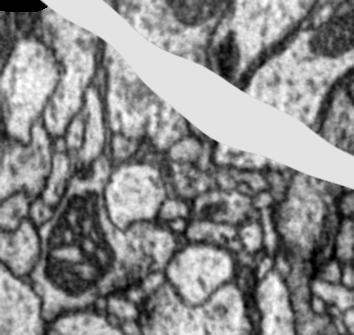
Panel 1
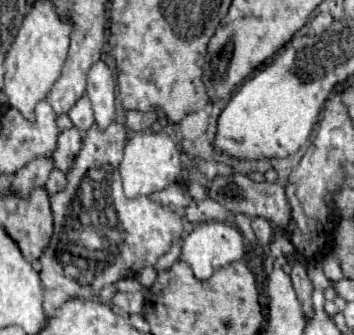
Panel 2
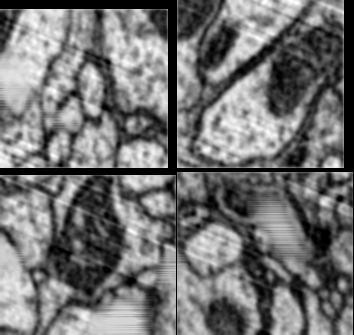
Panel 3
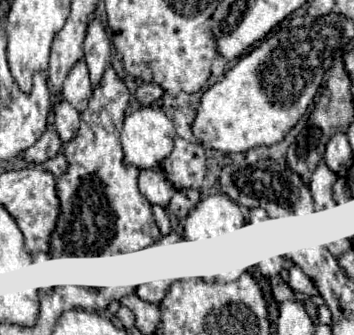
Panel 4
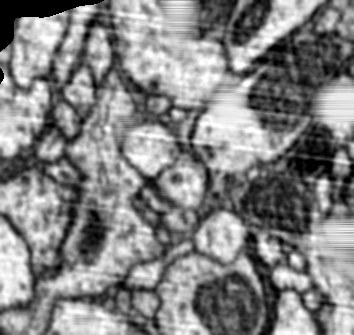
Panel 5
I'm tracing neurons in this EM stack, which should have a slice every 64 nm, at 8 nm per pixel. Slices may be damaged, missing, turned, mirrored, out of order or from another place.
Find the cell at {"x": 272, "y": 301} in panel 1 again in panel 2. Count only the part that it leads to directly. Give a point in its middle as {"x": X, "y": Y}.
{"x": 286, "y": 326}

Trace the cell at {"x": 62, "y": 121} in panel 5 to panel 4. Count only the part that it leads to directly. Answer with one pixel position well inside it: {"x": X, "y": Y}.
{"x": 67, "y": 122}

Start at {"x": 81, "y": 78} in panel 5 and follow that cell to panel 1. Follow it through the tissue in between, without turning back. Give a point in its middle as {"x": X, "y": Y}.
{"x": 75, "y": 137}

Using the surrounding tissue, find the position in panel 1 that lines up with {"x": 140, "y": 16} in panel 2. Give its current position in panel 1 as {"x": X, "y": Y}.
{"x": 146, "y": 4}

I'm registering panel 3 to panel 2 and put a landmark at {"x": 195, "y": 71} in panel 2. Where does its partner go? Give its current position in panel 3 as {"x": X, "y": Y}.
{"x": 185, "y": 71}

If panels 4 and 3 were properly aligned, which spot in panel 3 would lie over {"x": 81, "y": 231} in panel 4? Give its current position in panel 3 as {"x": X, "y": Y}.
{"x": 82, "y": 250}

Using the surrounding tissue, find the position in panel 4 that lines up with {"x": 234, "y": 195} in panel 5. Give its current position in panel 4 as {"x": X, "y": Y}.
{"x": 230, "y": 178}

